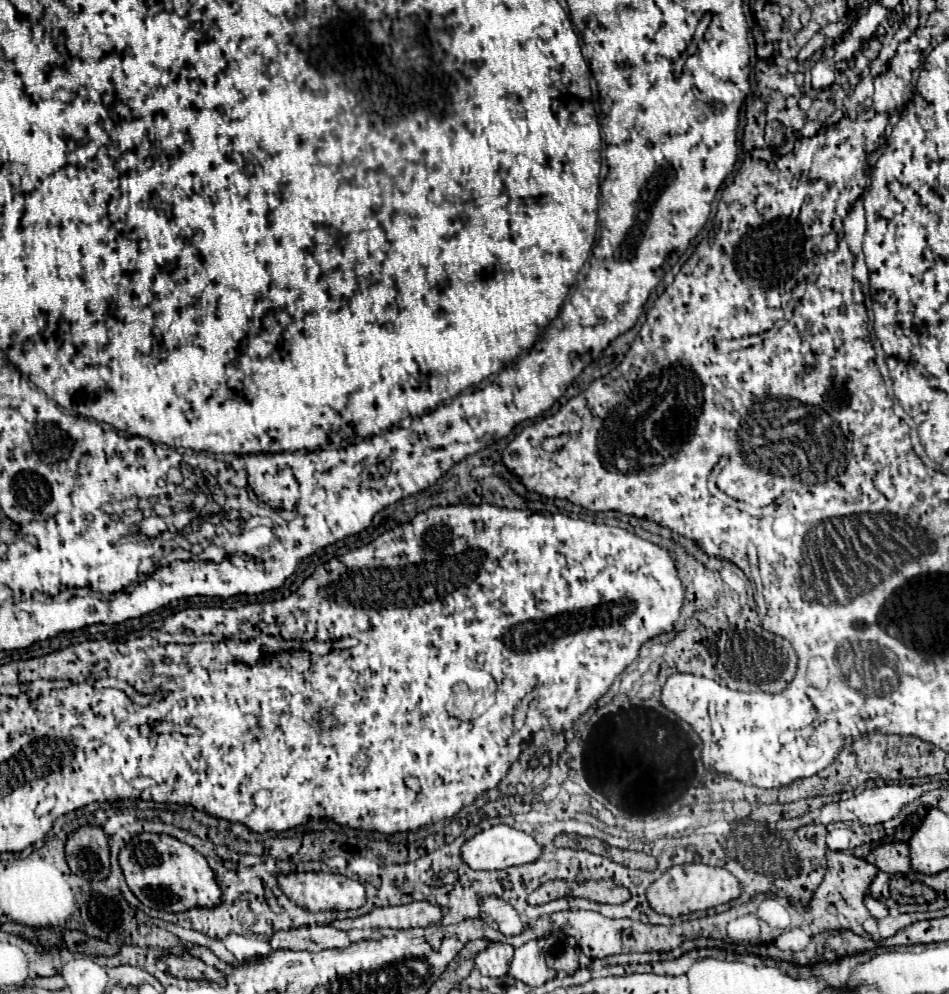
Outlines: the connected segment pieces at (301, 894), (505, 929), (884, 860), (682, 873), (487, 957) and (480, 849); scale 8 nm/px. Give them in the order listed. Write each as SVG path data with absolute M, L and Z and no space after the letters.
M302 872L288 874L278 880L282 892L300 908L308 908L308 912L326 912L326 910L356 910L366 904L366 890L358 880L340 876L340 874L324 874L324 872Z
M490 896L490 898L486 898L480 904L482 904L482 916L484 916L484 920L492 928L500 930L504 936L516 936L516 934L524 932L524 924L522 924L520 916L502 898Z
M892 842L892 844L882 844L874 852L874 864L892 876L904 876L912 872L910 864L910 848L904 842Z
M682 864L672 866L666 870L650 888L648 888L648 902L658 914L666 916L684 916L700 910L708 910L726 902L732 902L740 896L742 888L738 880L726 870L718 866L706 866L706 864Z
M492 942L484 952L476 956L476 968L484 976L496 976L496 978L506 976L512 956L514 956L514 948L510 944Z
M504 824L492 826L490 830L482 830L462 846L462 858L464 862L468 862L472 870L504 870L510 866L530 864L540 858L540 852L542 852L542 846L532 836Z

